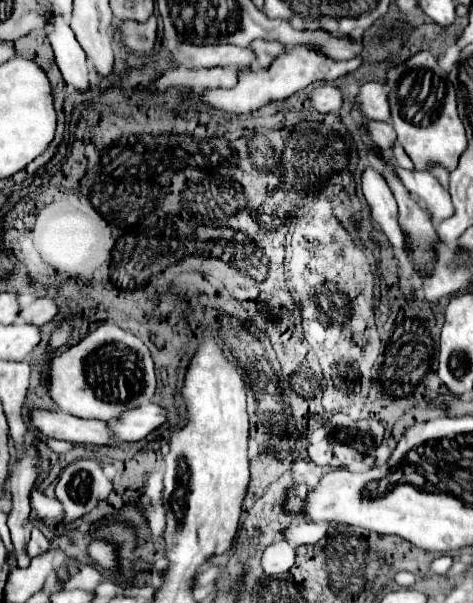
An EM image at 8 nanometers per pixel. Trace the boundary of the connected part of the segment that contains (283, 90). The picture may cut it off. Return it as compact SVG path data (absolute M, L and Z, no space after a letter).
M292 47L284 55L280 55L268 69L240 71L240 79L238 79L236 87L232 87L232 89L206 89L206 91L196 93L194 97L202 99L204 103L208 103L220 111L244 115L244 113L256 111L258 107L262 107L266 103L284 101L314 81L334 81L346 73L356 71L360 65L362 65L360 57L350 59L350 61L330 61L330 59L324 59L318 51L312 51L310 47Z

